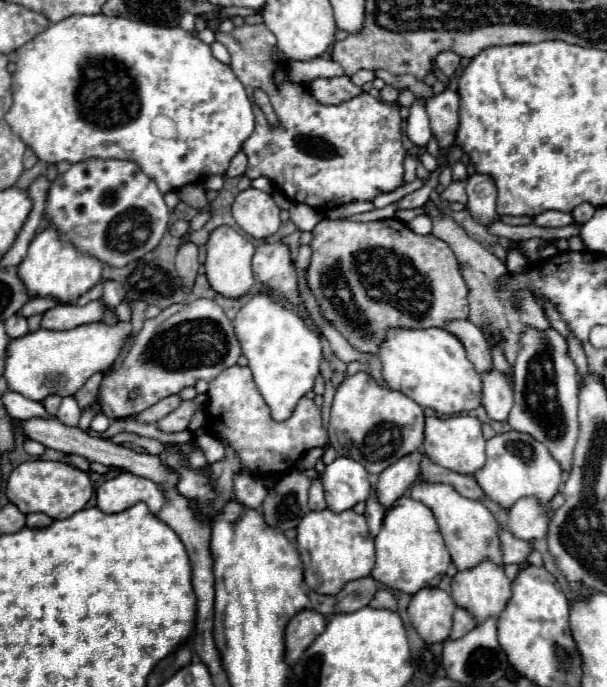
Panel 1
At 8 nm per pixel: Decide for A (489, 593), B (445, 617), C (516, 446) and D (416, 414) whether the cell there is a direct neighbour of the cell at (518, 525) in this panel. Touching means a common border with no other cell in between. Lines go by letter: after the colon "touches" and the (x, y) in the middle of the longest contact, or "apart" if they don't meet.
A: apart
B: apart
C: touches (527, 496)
D: apart

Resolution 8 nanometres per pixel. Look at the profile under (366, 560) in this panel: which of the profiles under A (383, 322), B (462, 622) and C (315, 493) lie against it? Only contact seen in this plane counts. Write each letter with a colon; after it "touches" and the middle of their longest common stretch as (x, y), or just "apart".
A: apart
B: apart
C: touches (318, 509)

